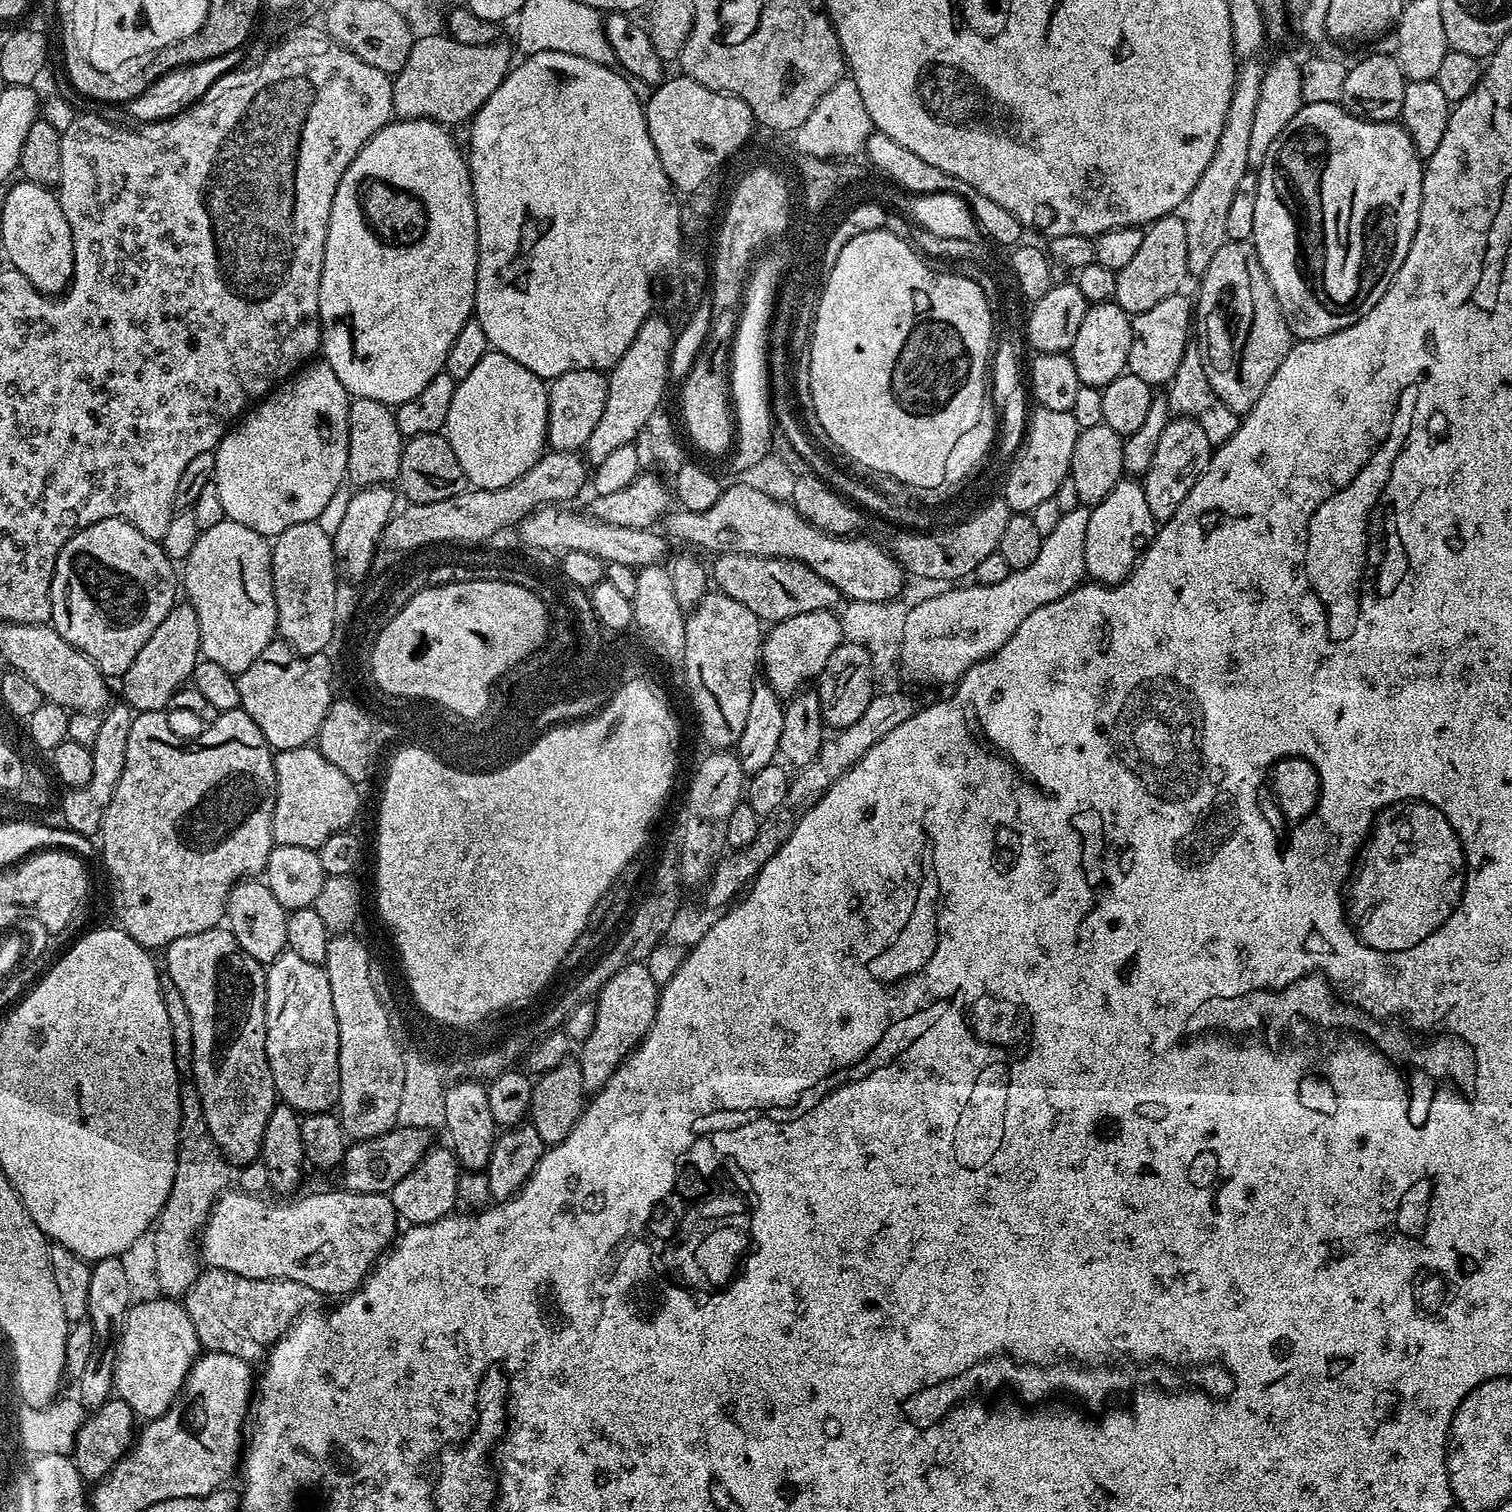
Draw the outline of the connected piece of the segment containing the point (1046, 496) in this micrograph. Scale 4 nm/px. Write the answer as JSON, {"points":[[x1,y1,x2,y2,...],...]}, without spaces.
{"points":[[1036,406,1026,420,1023,440,1019,451,1011,461,1012,469,1002,484,1002,493,1007,507,1016,514,1031,514,1034,506,1053,499,1063,480,1070,476,1074,458,1074,442,1080,437,1078,422,1071,412,1046,410]]}

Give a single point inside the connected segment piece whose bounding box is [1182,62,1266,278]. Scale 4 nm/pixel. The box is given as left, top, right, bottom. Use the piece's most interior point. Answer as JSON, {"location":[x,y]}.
{"location":[1207,207]}

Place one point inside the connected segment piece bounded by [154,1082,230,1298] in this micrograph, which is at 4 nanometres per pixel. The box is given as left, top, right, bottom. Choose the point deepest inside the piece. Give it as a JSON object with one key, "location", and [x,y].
{"location":[201,1176]}

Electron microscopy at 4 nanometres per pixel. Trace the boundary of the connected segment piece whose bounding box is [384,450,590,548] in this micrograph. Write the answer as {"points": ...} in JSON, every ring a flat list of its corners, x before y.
{"points":[[548,450,538,462,534,462,534,466,530,466,530,470,526,470,526,474,522,474,522,478,510,482,510,486,472,488,454,494,454,498,442,498,442,502,405,503,385,526,384,535,387,543,395,548,412,547,432,540,480,540,500,525,530,515,535,508,567,505,572,502,568,500,586,488,589,480,590,472,580,452]]}

